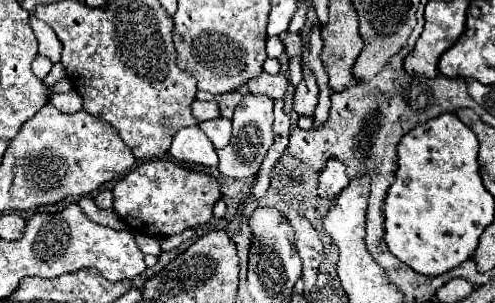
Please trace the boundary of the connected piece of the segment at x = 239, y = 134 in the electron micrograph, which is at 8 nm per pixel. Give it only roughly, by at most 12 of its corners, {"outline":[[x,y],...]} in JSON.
{"outline":[[245,93],[219,171],[255,177],[273,145],[273,99]]}

